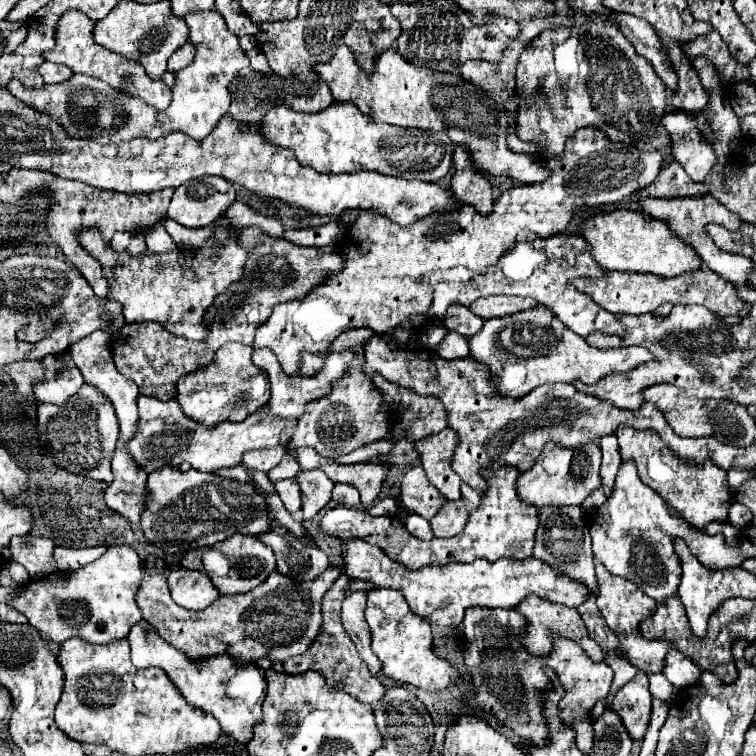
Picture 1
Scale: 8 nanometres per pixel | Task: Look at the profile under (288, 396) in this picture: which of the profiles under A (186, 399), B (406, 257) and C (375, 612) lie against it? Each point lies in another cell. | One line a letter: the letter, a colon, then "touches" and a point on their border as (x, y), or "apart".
A: touches (266, 374)
B: touches (277, 360)
C: apart

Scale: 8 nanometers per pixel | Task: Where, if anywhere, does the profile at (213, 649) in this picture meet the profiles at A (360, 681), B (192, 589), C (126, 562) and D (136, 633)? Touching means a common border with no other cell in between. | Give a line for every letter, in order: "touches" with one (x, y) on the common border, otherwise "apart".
A: touches (320, 609)
B: touches (181, 605)
C: touches (135, 596)
D: touches (187, 655)

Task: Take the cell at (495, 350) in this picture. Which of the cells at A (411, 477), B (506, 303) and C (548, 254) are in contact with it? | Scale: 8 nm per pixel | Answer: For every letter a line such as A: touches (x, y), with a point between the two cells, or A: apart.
A: apart
B: touches (512, 313)
C: touches (562, 321)

